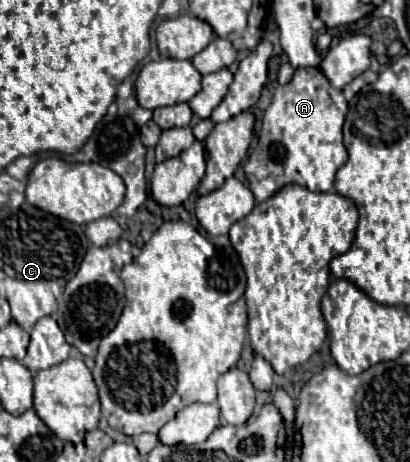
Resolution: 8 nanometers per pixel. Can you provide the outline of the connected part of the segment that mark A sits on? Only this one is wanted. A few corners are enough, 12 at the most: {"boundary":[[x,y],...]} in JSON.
{"boundary":[[300,67],[264,113],[244,173],[256,201],[332,191],[348,102]]}

